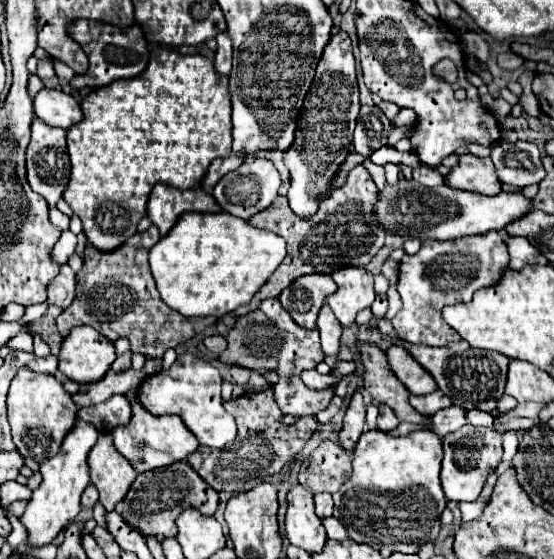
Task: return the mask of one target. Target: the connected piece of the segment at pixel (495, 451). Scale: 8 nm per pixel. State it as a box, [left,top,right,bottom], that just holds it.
[441,424,503,502]

